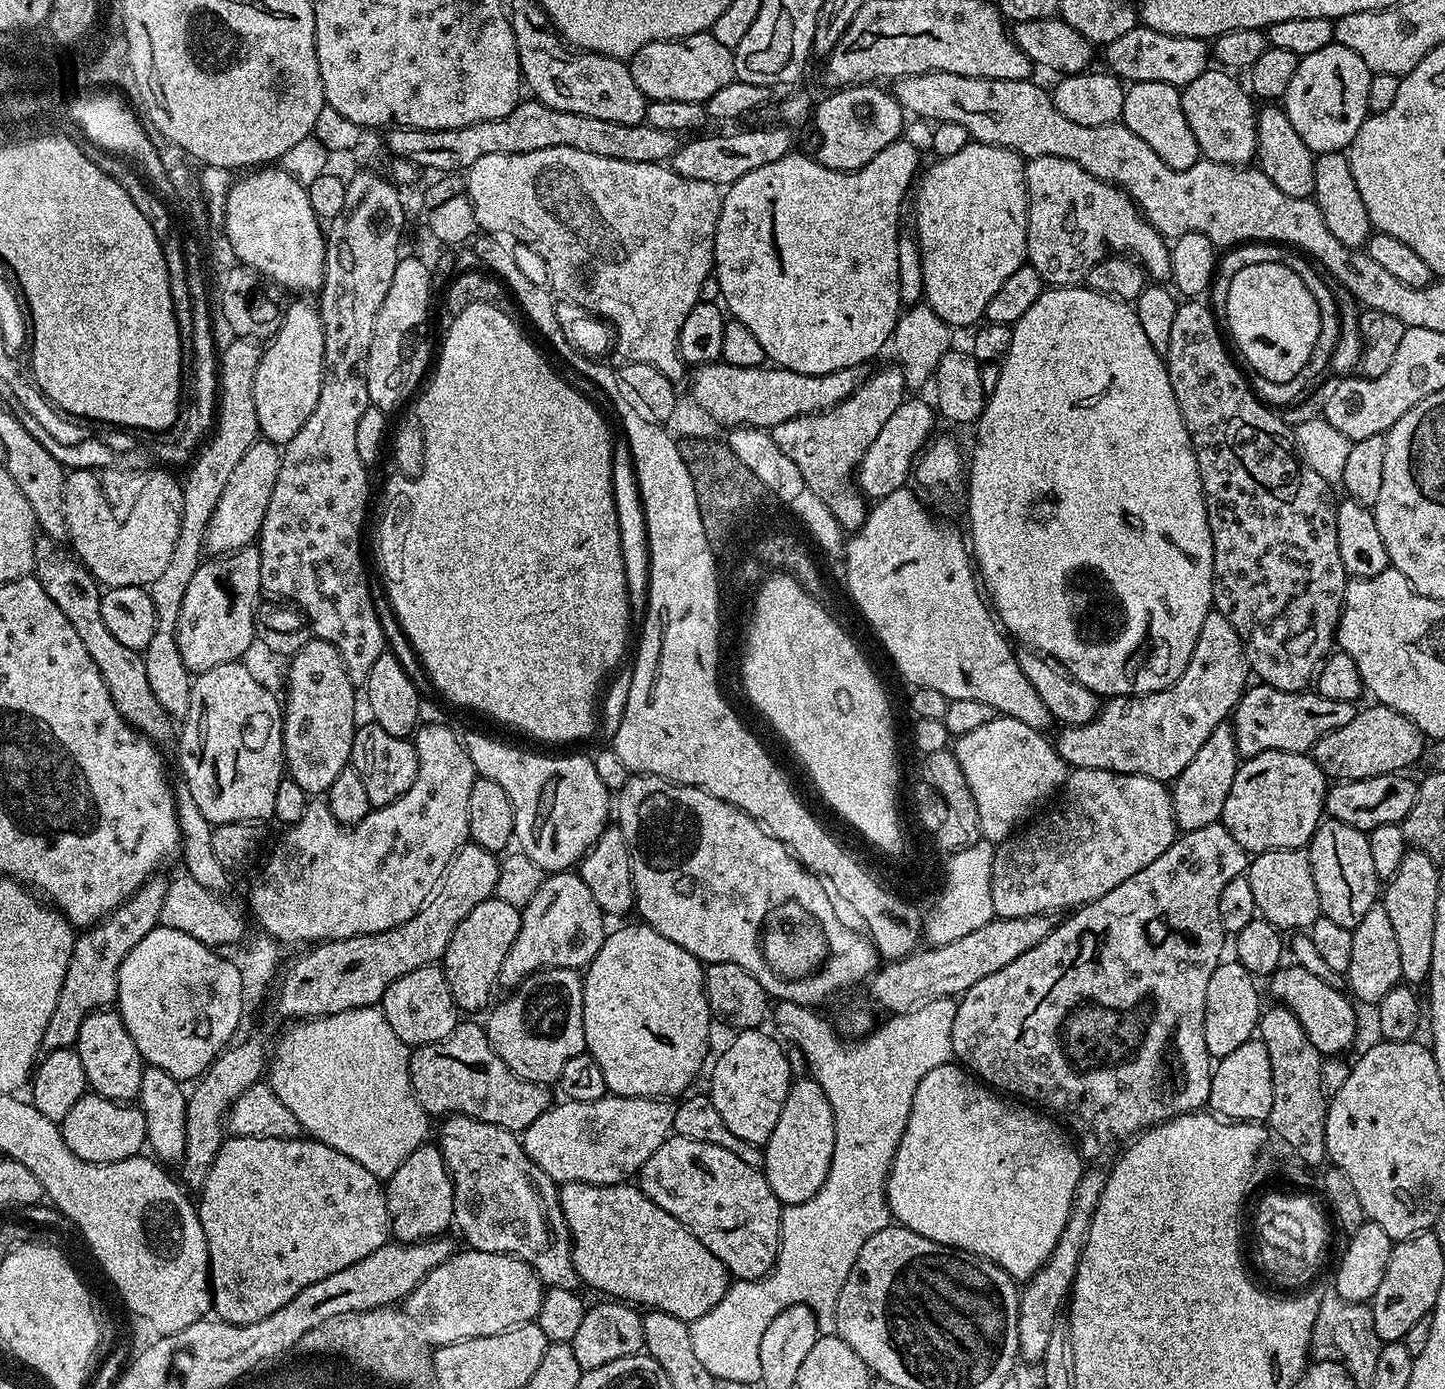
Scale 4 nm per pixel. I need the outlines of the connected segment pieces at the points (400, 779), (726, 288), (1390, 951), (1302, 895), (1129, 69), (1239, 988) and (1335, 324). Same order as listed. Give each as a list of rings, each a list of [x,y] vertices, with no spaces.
[[[375,722],[367,723],[361,723],[354,734],[350,764],[358,770],[373,808],[384,808],[390,802],[402,798],[402,794],[414,786],[414,778],[418,774],[418,754],[411,739],[386,734],[382,726]]]
[[[907,138],[890,142],[886,150],[882,150],[869,164],[857,168],[854,172],[830,170],[825,164],[820,163],[819,159],[812,157],[811,160],[808,156],[796,155],[789,154],[778,158],[778,162],[770,162],[770,166],[758,166],[758,170],[750,170],[750,174],[742,174],[738,182],[727,185],[720,201],[712,262],[714,275],[720,283],[720,300],[723,307],[730,313],[731,319],[742,322],[742,326],[750,326],[754,338],[758,338],[758,343],[762,345],[765,357],[773,365],[788,368],[791,372],[821,376],[834,370],[867,365],[867,360],[878,355],[884,344],[886,348],[892,339],[896,319],[902,311],[898,284],[898,246],[902,235],[900,207],[904,204],[904,195],[907,194],[908,187],[910,192],[917,179],[916,167],[920,164],[920,156]]]
[[[1377,902],[1370,906],[1370,910],[1366,910],[1362,922],[1358,922],[1358,926],[1352,929],[1352,953],[1346,973],[1347,991],[1357,1001],[1360,999],[1364,1004],[1379,1005],[1380,1000],[1401,983],[1401,970],[1402,961],[1398,959],[1398,938],[1394,938],[1394,925],[1383,903]]]
[[[1283,848],[1257,852],[1246,869],[1250,891],[1254,893],[1257,913],[1276,928],[1308,930],[1321,916],[1318,886],[1314,886],[1312,863],[1304,848]]]
[[[1137,26],[1126,30],[1122,38],[1114,38],[1114,42],[1103,45],[1104,60],[1107,71],[1113,76],[1120,77],[1121,81],[1137,84],[1138,82],[1166,82],[1175,88],[1184,89],[1194,78],[1201,76],[1203,72],[1209,71],[1210,64],[1210,44],[1207,40],[1198,38],[1186,38],[1185,36],[1171,36],[1162,34],[1158,30],[1150,30],[1143,26]]]
[[[1235,962],[1217,964],[1214,974],[1210,974],[1210,983],[1206,986],[1206,1050],[1208,1055],[1219,1058],[1238,1050],[1242,1042],[1257,1035],[1262,1003],[1260,992],[1256,989],[1257,981],[1252,973]]]
[[[1249,242],[1229,247],[1225,252],[1228,253],[1226,253],[1225,256],[1223,253],[1223,255],[1219,257],[1218,267],[1210,289],[1210,297],[1212,296],[1210,304],[1213,309],[1223,310],[1226,306],[1226,294],[1230,294],[1230,282],[1234,282],[1234,274],[1238,274],[1238,270],[1246,270],[1246,266],[1258,266],[1262,262],[1285,264],[1287,268],[1297,272],[1302,278],[1302,282],[1306,282],[1306,290],[1310,290],[1318,302],[1320,333],[1318,334],[1318,342],[1310,354],[1310,362],[1306,362],[1306,366],[1302,366],[1300,373],[1298,373],[1298,375],[1296,375],[1296,377],[1290,382],[1286,382],[1285,384],[1268,384],[1267,386],[1264,386],[1264,389],[1259,389],[1258,392],[1260,399],[1267,402],[1269,405],[1277,406],[1276,404],[1280,404],[1279,406],[1287,406],[1293,403],[1293,401],[1295,401],[1301,394],[1307,393],[1310,386],[1315,385],[1317,381],[1321,379],[1319,376],[1323,374],[1324,368],[1326,372],[1326,369],[1330,365],[1335,346],[1338,343],[1340,336],[1340,316],[1339,308],[1335,304],[1335,296],[1331,292],[1330,286],[1328,286],[1324,281],[1325,273],[1323,271],[1317,270],[1313,267],[1313,265],[1309,263],[1303,255],[1289,250],[1287,247],[1281,246],[1279,243]]]

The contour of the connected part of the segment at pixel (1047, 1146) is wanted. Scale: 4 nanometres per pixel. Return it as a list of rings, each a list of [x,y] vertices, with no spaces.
[[[959,1063],[943,1064],[934,1066],[934,1070],[930,1070],[930,1074],[922,1078],[922,1082],[918,1082],[918,1090],[914,1090],[906,1130],[898,1142],[898,1150],[894,1154],[892,1165],[888,1167],[888,1210],[891,1219],[899,1227],[908,1228],[914,1234],[922,1234],[922,1238],[930,1238],[930,1242],[938,1242],[942,1246],[950,1246],[960,1252],[969,1252],[986,1258],[1002,1270],[1006,1270],[1006,1274],[1010,1274],[1013,1280],[1027,1282],[1046,1262],[1046,1258],[1050,1258],[1050,1250],[1058,1246],[1058,1238],[1063,1228],[1066,1227],[1066,1218],[1070,1218],[1074,1194],[1078,1190],[1085,1167],[1085,1161],[1077,1145],[1069,1139],[1065,1129],[1051,1115],[1027,1103],[1005,1098],[999,1091],[981,1082],[969,1069]]]

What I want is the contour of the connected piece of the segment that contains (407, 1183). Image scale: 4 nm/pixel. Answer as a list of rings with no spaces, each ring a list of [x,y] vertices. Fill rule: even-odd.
[[[435,1143],[419,1144],[394,1170],[394,1174],[386,1182],[384,1193],[388,1203],[388,1223],[393,1237],[401,1244],[418,1244],[422,1240],[433,1240],[435,1236],[443,1236],[453,1227],[452,1180],[448,1176],[448,1168],[439,1147]]]

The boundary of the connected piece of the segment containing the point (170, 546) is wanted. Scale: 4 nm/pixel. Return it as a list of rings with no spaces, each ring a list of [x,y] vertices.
[[[76,468],[66,475],[66,526],[68,527],[67,543],[75,557],[88,569],[105,589],[118,586],[151,586],[166,570],[170,563],[170,554],[174,554],[174,542],[178,542],[178,530],[182,526],[182,494],[184,489],[179,479],[175,480],[171,471],[166,470],[163,476],[156,476],[152,484],[148,484],[148,492],[138,497],[128,521],[120,523],[115,520],[113,508],[101,488],[101,477],[94,471]]]

